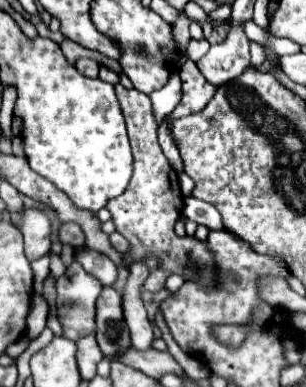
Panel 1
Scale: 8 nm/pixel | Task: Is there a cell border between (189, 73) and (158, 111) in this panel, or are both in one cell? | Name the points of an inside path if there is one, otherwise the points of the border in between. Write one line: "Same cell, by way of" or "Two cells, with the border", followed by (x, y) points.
Two cells, with the border (166, 120), (167, 115), (174, 108), (177, 108), (182, 99), (182, 81), (178, 69)

